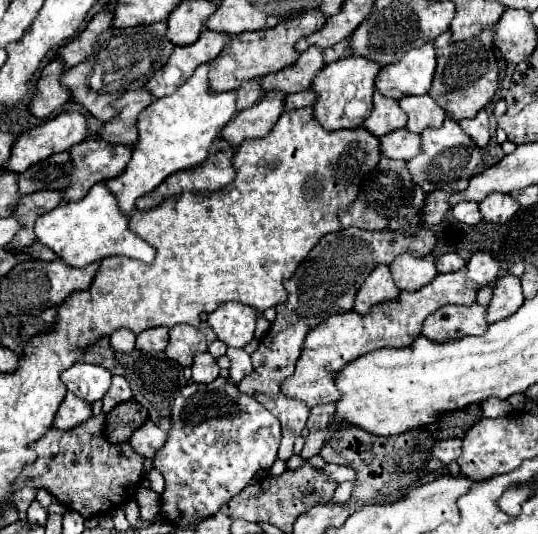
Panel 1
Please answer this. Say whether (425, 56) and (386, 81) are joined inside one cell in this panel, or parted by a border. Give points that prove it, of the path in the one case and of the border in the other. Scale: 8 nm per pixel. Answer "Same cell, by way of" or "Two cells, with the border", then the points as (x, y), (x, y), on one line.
Same cell, by way of (400, 82)

